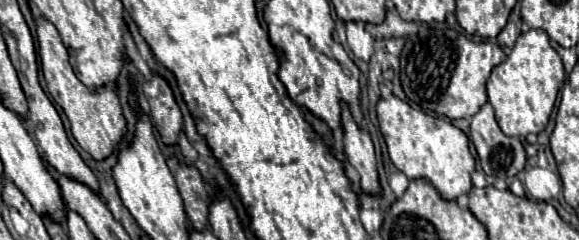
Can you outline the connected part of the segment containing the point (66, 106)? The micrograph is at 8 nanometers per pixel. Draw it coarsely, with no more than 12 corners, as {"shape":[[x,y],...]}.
{"shape":[[35,19],[41,71],[97,161],[125,133],[109,85],[85,87],[51,21]]}

